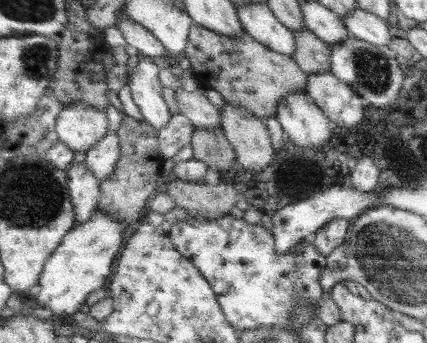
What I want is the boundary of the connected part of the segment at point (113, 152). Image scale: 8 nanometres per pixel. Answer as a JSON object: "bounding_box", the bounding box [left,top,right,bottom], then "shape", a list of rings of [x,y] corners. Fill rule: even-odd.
{"bounding_box":[84,130,120,182],"shape":[[[110,130],[92,150],[88,150],[84,163],[88,166],[88,170],[102,182],[116,172],[120,158],[120,138],[117,132]]]}

